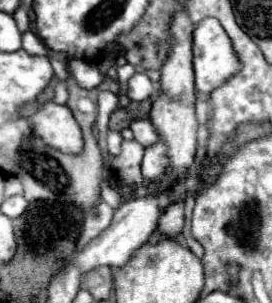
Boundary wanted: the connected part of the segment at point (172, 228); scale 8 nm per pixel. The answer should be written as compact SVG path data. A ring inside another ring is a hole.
M178 201L166 209L166 213L160 219L158 231L162 231L166 237L176 237L182 233L184 227L184 201Z

